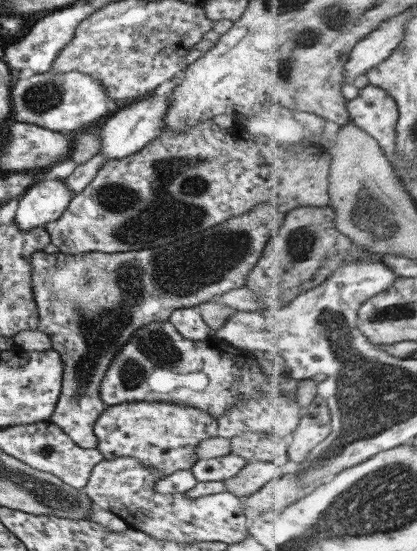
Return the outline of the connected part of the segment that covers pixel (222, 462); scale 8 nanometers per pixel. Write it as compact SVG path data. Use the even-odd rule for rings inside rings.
M235 454L198 459L190 469L198 482L224 482L232 478L248 461Z

